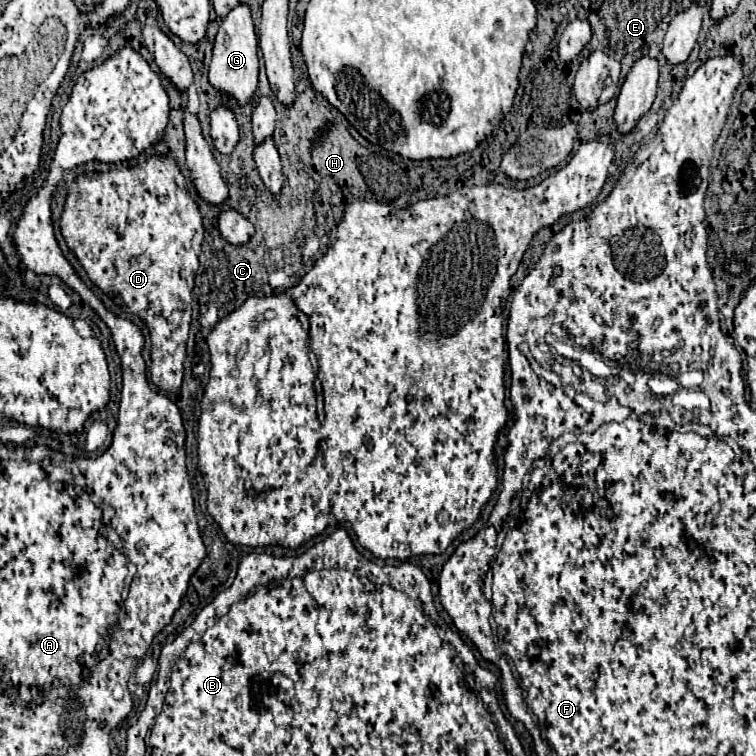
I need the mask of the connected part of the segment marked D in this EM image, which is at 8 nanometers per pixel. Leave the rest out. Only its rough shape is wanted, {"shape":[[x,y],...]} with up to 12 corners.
{"shape":[[169,155],[77,177],[61,235],[177,393],[203,223]]}

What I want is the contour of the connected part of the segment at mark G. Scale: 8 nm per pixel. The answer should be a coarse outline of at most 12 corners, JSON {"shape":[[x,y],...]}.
{"shape":[[247,3],[221,21],[209,81],[245,105],[257,89]]}

